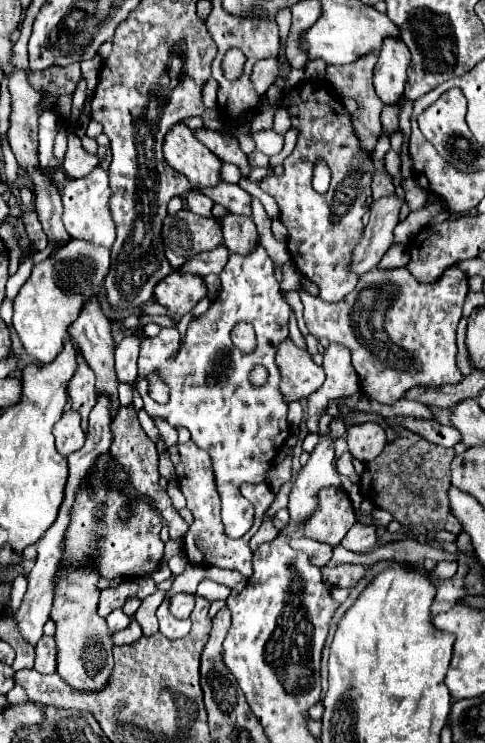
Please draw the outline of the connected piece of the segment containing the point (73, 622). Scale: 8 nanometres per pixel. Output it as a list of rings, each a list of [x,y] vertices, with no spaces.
[[[70,566],[58,574],[54,606],[50,618],[56,624],[56,646],[58,646],[58,674],[66,684],[78,690],[98,690],[110,678],[112,660],[112,632],[106,620],[96,614],[100,588],[98,568],[94,566]]]

